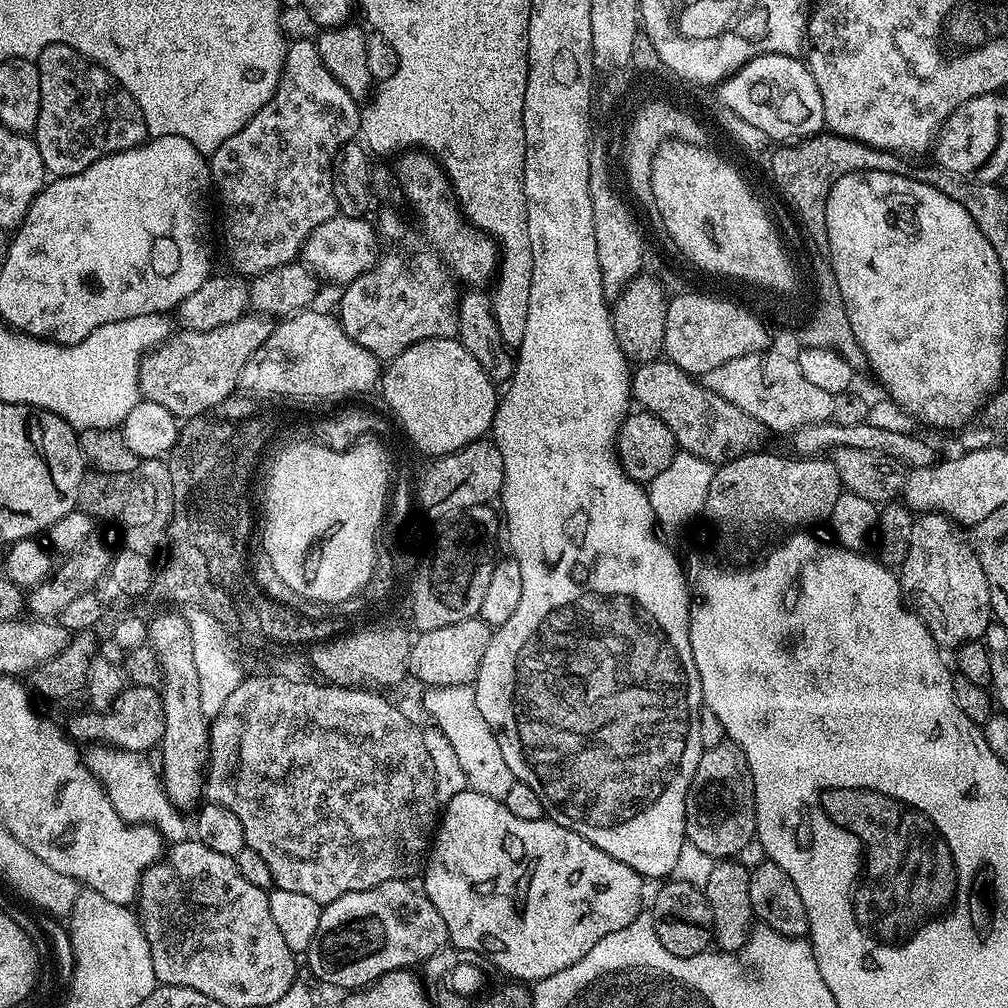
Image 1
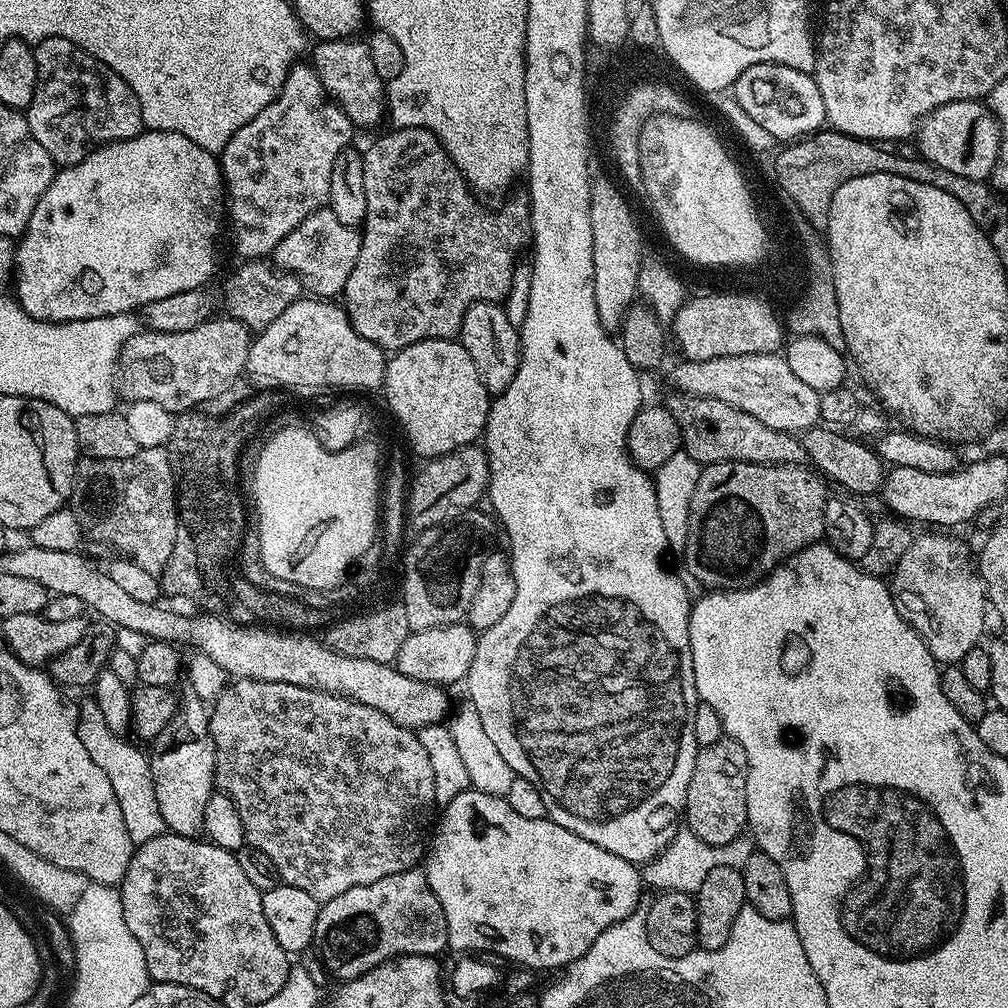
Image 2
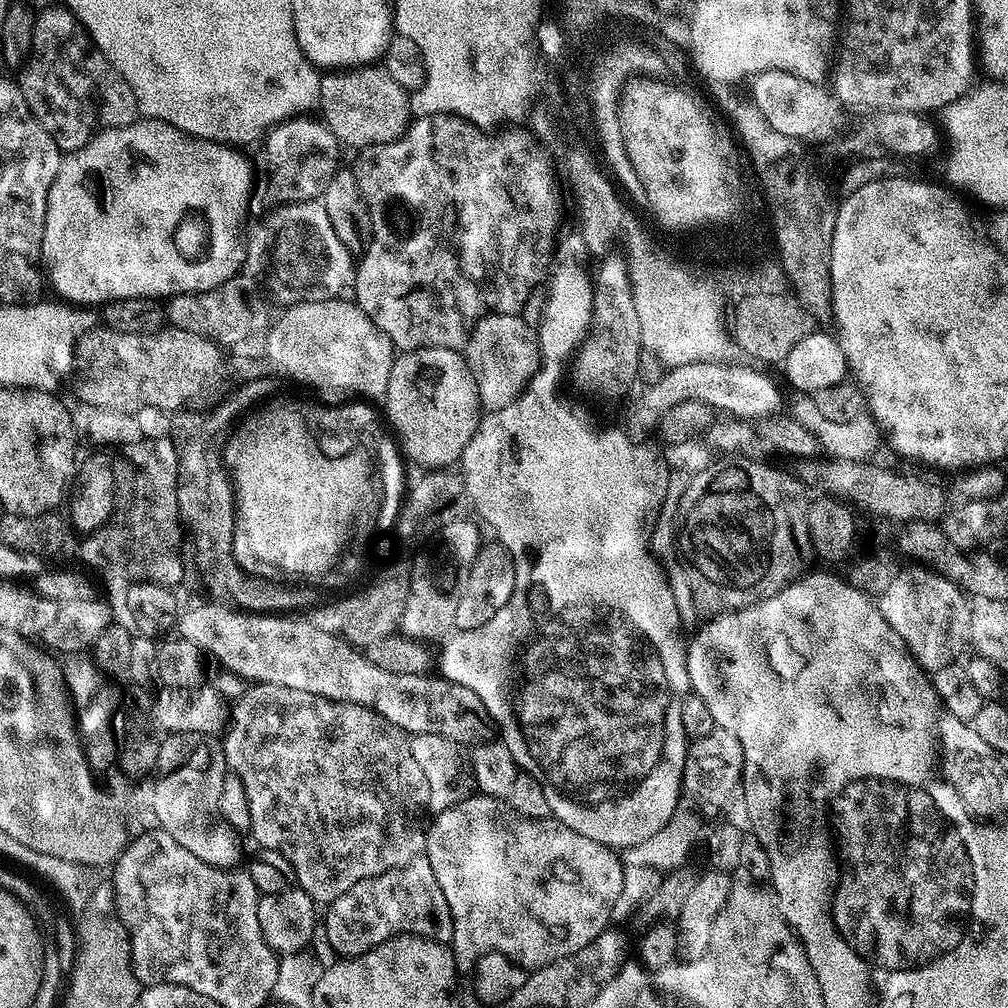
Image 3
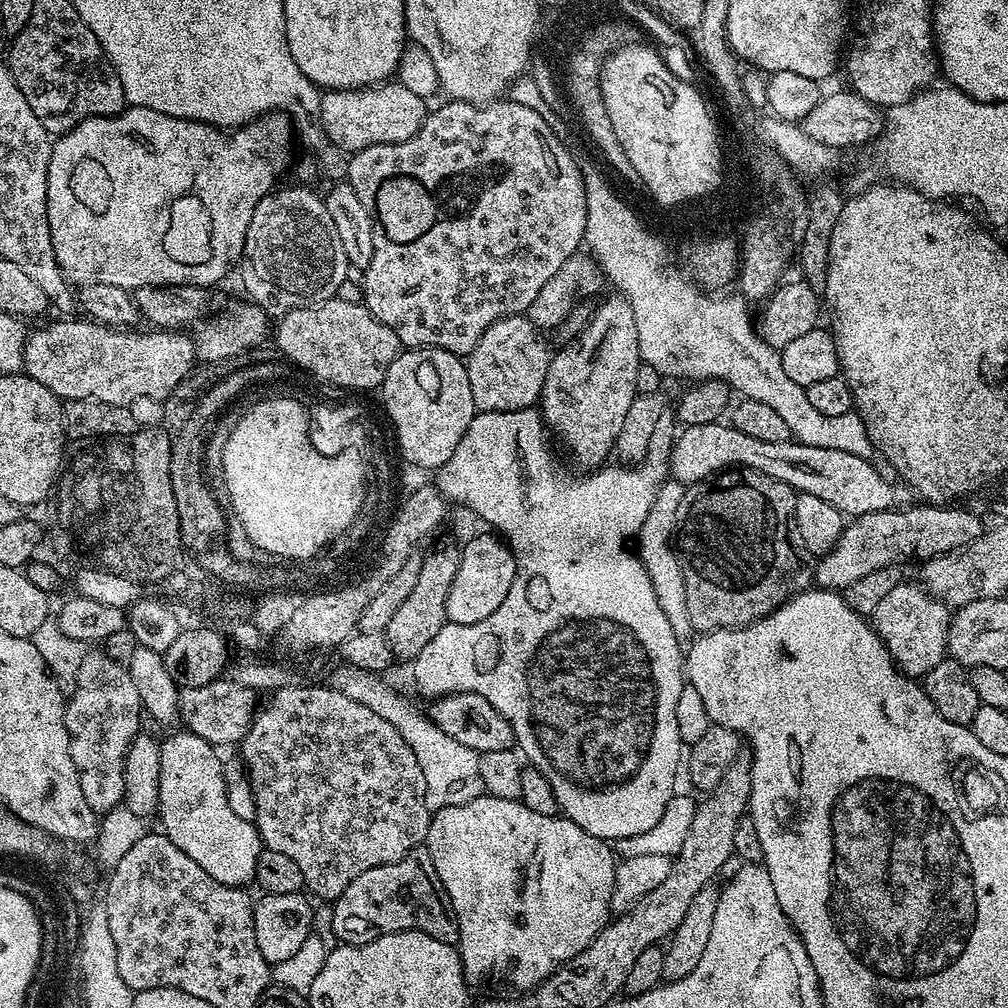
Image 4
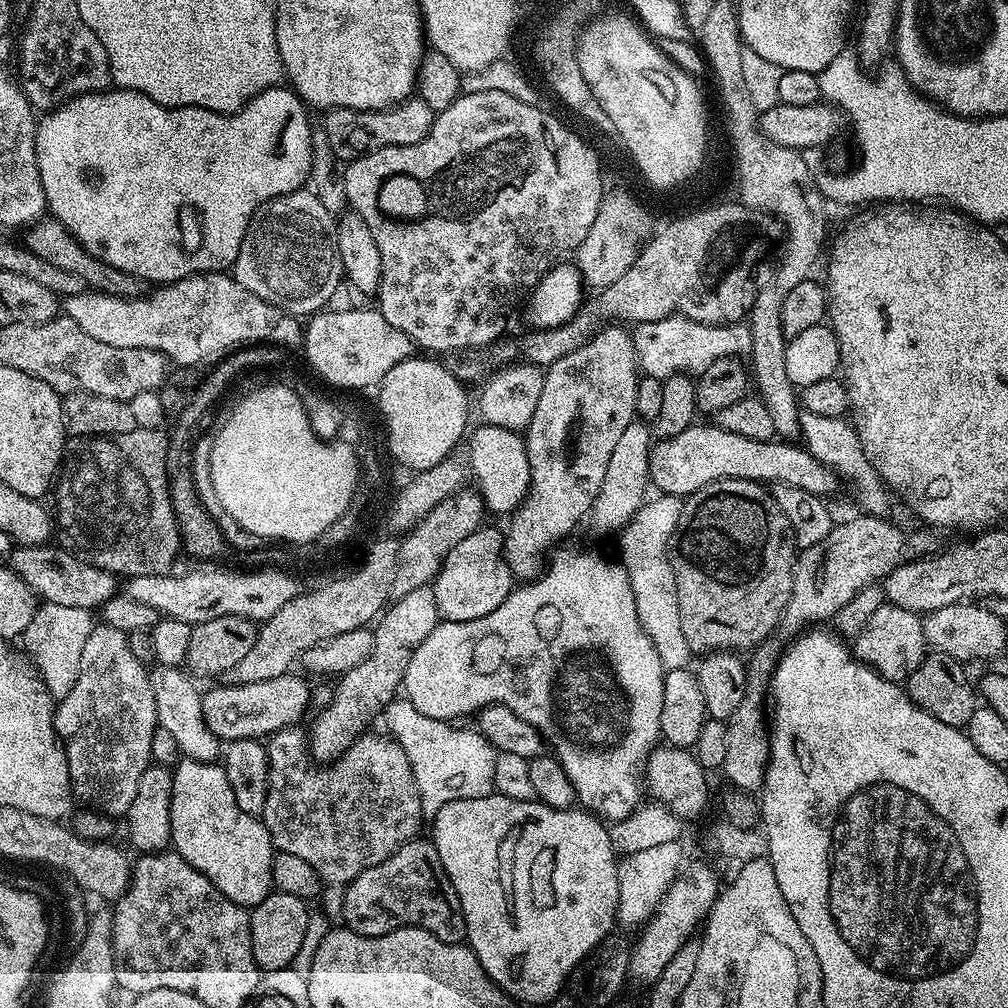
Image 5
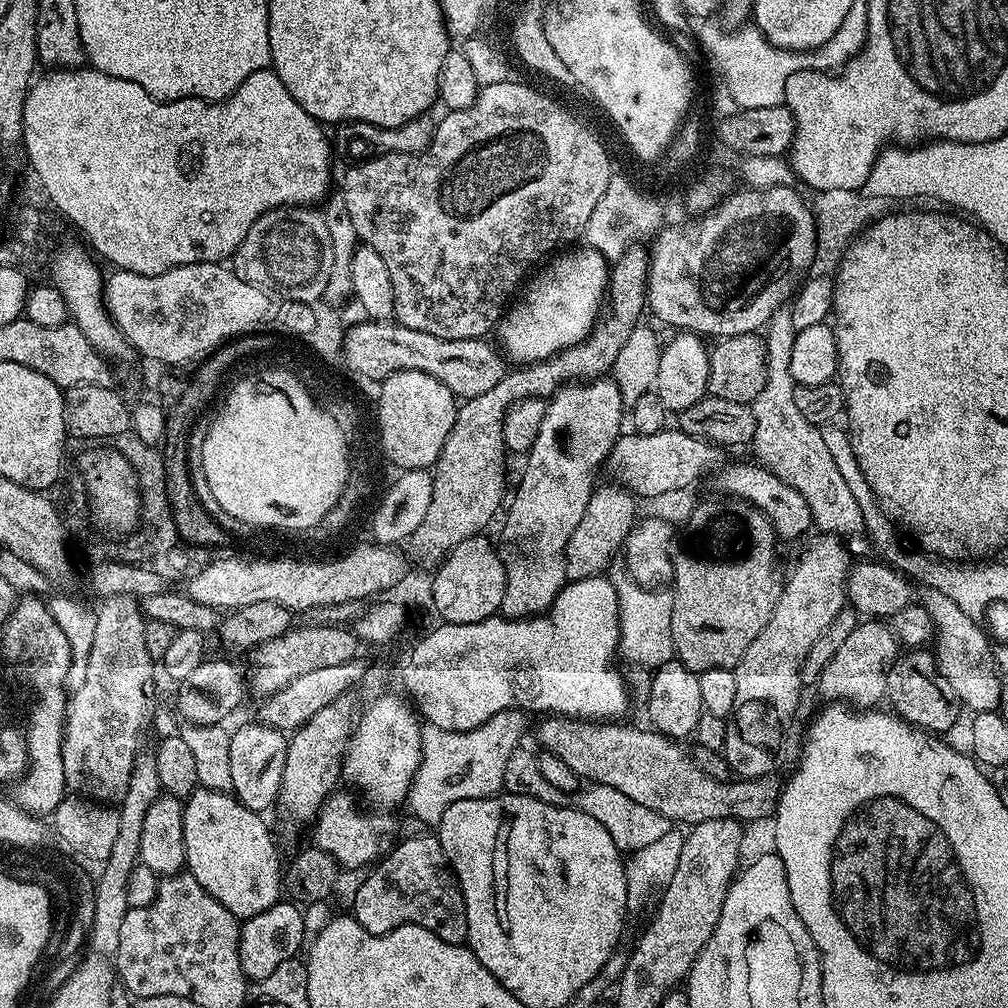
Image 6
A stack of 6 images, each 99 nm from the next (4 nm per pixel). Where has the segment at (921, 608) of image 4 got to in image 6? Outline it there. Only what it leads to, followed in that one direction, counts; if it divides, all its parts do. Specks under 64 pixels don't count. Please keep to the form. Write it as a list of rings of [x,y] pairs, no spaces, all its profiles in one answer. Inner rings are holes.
[[[868,618],[857,623],[846,642],[826,662],[818,681],[818,689],[828,702],[847,702],[860,710],[868,710],[885,699],[886,682],[893,664],[901,655],[902,645],[887,623]]]

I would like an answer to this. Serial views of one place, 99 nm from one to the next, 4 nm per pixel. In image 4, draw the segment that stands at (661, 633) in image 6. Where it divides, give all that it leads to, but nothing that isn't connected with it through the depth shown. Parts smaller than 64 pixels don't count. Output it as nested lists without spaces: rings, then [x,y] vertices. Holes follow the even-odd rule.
[[[665,480],[658,490],[658,498],[654,498],[654,506],[650,506],[650,514],[646,514],[646,522],[642,522],[638,537],[638,555],[646,574],[650,576],[654,594],[658,594],[658,606],[662,606],[662,614],[666,614],[666,619],[670,621],[670,630],[674,630],[681,642],[687,641],[693,635],[694,629],[690,622],[690,613],[686,610],[686,585],[682,582],[682,570],[678,566],[674,536],[668,533],[668,528],[676,531],[676,515],[684,497],[684,490],[685,485],[677,480]]]

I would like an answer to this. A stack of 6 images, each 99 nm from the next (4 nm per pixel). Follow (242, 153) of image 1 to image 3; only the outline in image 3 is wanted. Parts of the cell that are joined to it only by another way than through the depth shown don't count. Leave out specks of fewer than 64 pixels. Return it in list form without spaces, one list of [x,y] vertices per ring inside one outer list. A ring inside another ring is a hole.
[[[290,116],[273,124],[263,133],[264,145],[257,150],[254,161],[254,187],[250,199],[253,213],[263,213],[283,204],[297,204],[303,200],[320,200],[330,178],[334,178],[337,168],[341,167],[340,141],[323,119],[311,120],[309,116]]]

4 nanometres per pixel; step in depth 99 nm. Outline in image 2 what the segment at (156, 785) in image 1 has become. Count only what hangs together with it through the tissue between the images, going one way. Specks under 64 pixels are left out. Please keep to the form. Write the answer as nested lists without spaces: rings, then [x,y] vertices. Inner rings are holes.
[[[88,698],[78,704],[76,721],[78,738],[82,746],[86,746],[86,754],[94,761],[94,766],[102,769],[102,774],[110,778],[110,786],[114,786],[114,798],[118,798],[118,807],[122,810],[122,822],[126,822],[126,830],[130,834],[133,845],[139,846],[150,842],[150,838],[163,836],[166,827],[162,810],[158,808],[158,794],[154,794],[154,778],[152,762],[140,748],[135,748],[130,741],[119,732],[112,732],[106,726],[102,710],[96,708],[95,699]]]

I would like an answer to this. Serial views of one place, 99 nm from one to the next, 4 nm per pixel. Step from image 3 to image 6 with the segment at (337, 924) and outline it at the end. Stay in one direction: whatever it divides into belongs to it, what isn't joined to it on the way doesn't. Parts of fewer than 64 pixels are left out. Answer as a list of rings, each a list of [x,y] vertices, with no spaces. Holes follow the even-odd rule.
[[[424,835],[404,838],[408,840],[402,841],[371,869],[372,873],[365,875],[358,894],[352,899],[350,914],[370,934],[381,936],[403,924],[413,924],[430,930],[447,944],[464,944],[468,923],[456,873],[449,866],[439,839]]]

